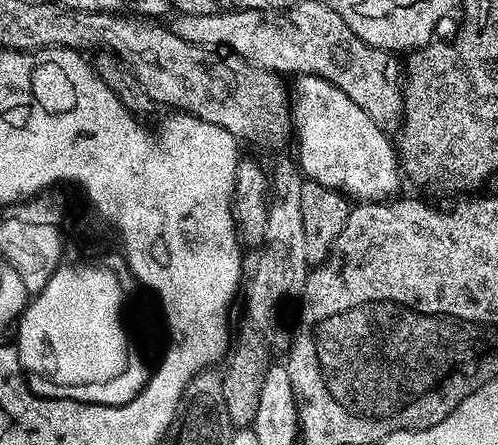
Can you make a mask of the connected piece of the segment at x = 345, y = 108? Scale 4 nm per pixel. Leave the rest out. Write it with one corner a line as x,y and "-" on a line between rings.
300,74
293,82
292,134
296,142
298,138
296,162
301,173
309,181
338,190
359,203
385,202
397,195
400,163
395,143
386,139
387,131
381,130
356,100
344,96
328,80

